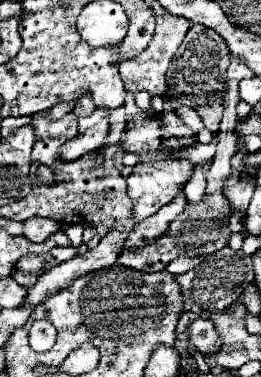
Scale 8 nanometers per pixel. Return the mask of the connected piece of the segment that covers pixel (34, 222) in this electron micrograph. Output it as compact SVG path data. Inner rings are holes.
M29 218L23 228L23 236L31 242L45 242L51 234L61 232L63 226L59 222L53 222L51 218Z

